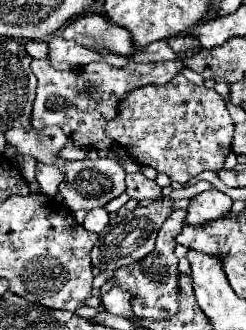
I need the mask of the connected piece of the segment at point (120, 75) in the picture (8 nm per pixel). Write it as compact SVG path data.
M33 59L31 71L39 83L31 127L43 129L57 125L71 141L85 149L109 149L113 141L105 135L105 127L111 119L115 119L121 99L143 85L161 85L171 81L179 73L179 67L185 67L181 59L171 63L129 63L125 69L117 69L107 63L89 63L85 67L77 67L77 71L57 71L47 59Z

